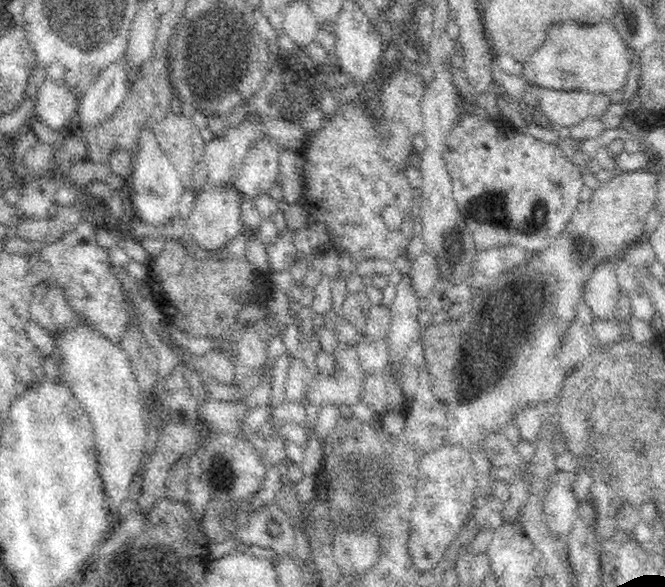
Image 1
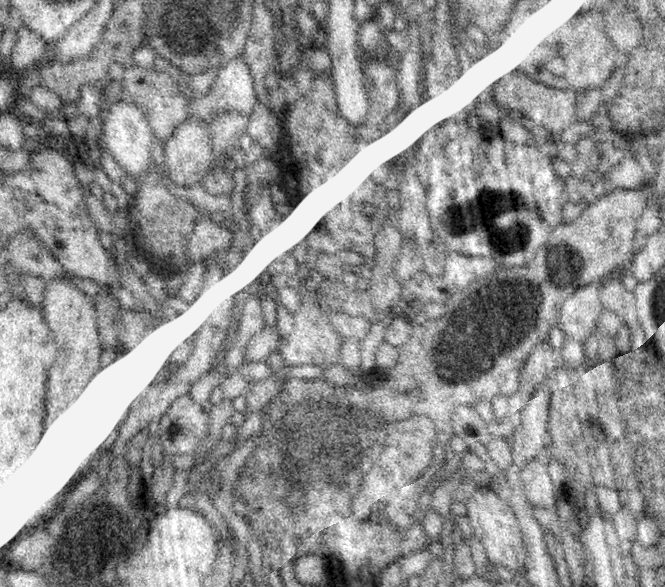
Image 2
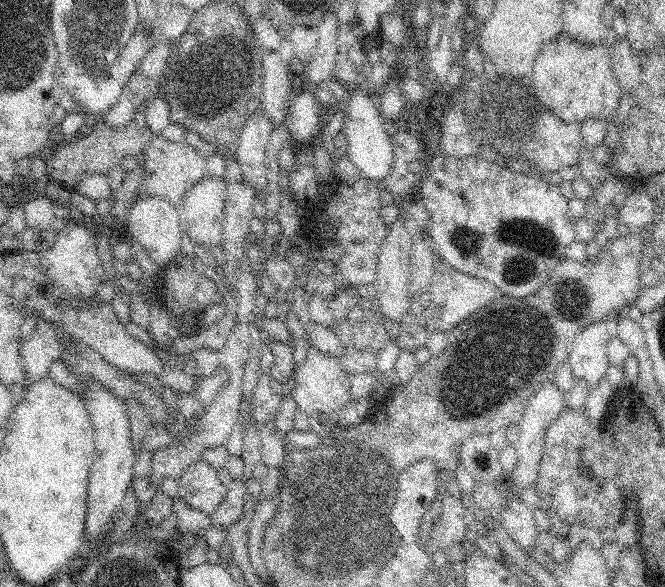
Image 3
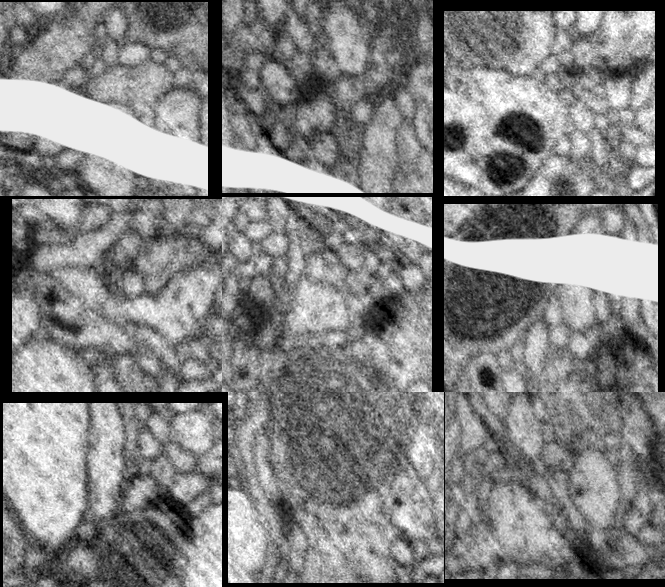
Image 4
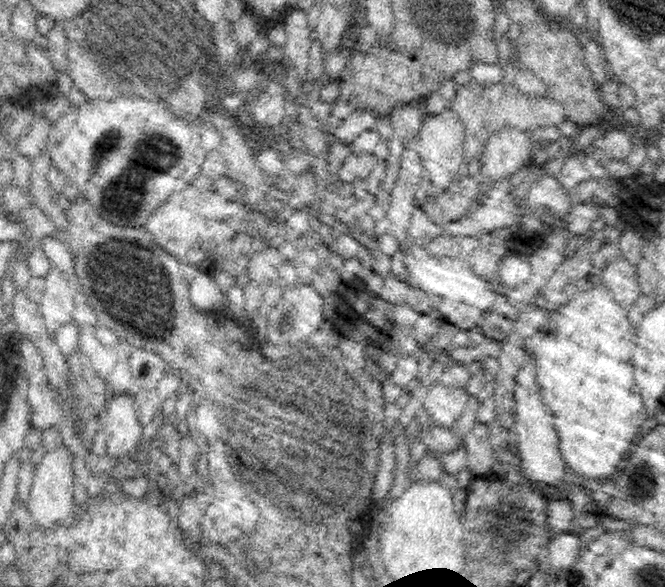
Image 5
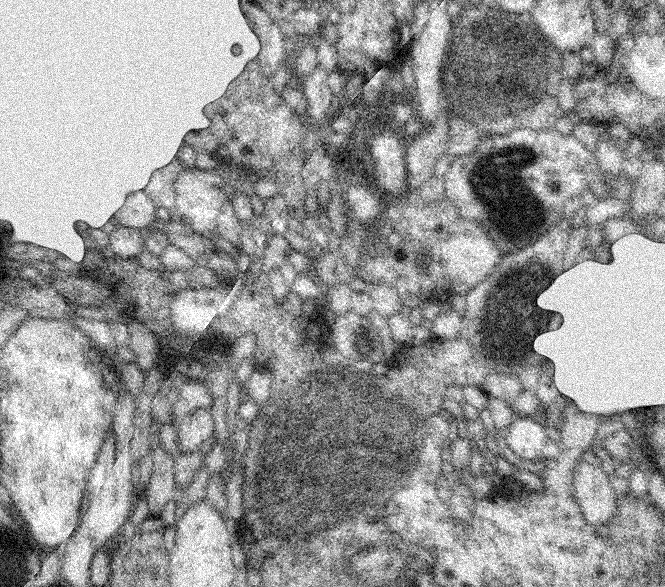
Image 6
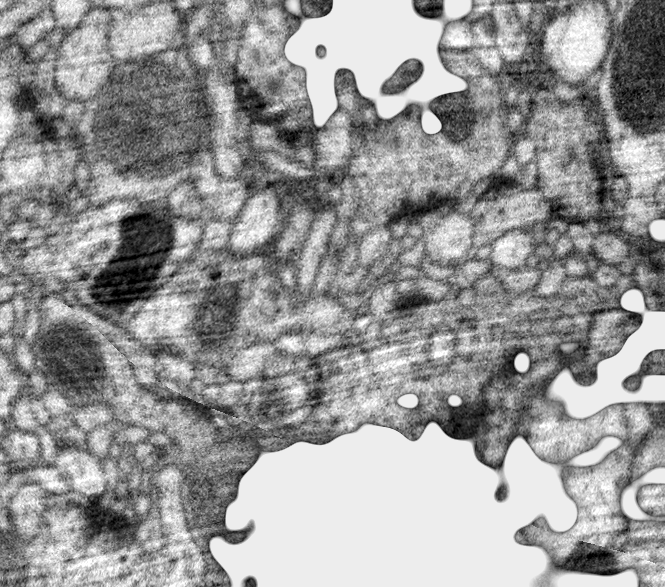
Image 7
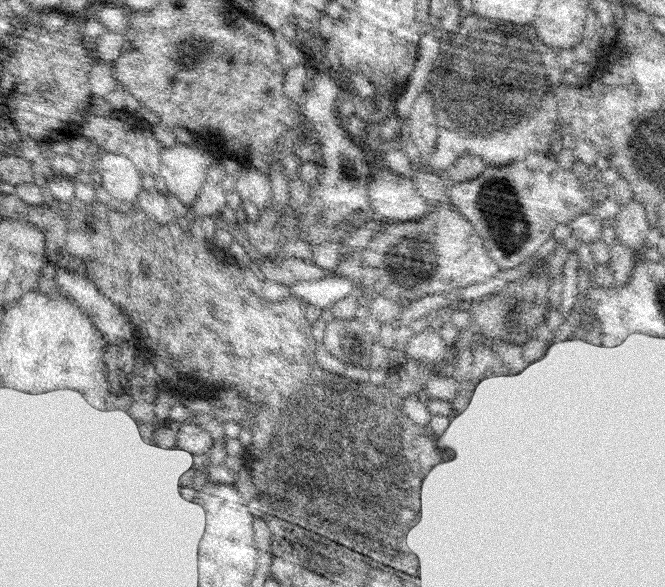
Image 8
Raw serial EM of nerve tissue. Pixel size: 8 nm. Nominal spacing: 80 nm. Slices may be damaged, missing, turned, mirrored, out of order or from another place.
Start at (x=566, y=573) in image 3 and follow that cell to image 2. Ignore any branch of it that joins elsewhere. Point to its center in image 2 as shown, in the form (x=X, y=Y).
(x=605, y=562)

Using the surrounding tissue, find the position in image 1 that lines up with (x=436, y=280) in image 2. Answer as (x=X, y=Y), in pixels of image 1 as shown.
(x=457, y=273)

